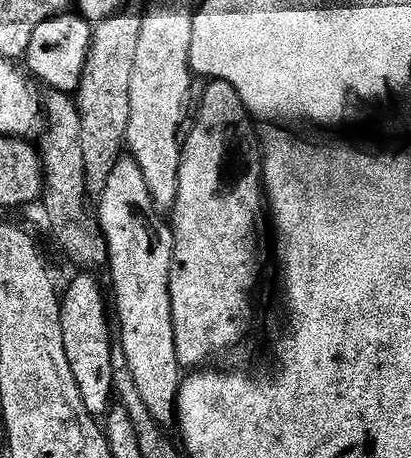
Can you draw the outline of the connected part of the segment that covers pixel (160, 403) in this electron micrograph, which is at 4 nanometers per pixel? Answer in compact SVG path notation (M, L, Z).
M129 156L122 157L116 168L112 168L104 192L97 195L96 213L108 244L110 286L114 289L112 310L116 315L116 338L124 352L125 369L132 372L132 380L136 380L151 416L161 427L173 427L178 413L178 393L184 381L184 367L176 354L176 332L172 328L170 273L174 231L171 223L162 219L165 218L163 211L152 200L140 164Z

